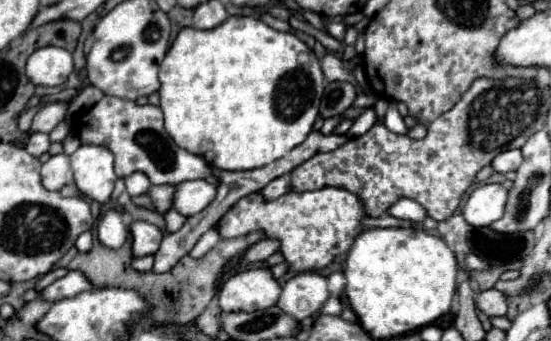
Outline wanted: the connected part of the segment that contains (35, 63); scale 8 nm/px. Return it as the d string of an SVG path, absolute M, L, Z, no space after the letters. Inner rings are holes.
M43 47L27 59L27 77L35 85L61 85L73 73L73 59L67 49Z

